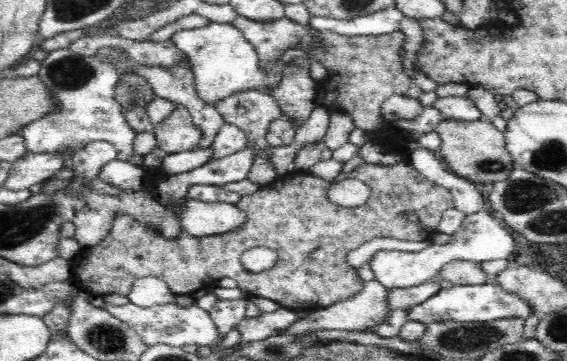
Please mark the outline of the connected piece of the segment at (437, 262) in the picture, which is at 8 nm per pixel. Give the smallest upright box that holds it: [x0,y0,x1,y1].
[367,210,515,291]

